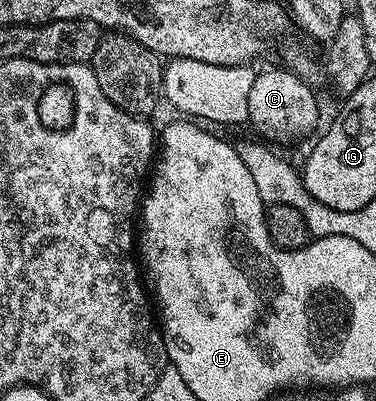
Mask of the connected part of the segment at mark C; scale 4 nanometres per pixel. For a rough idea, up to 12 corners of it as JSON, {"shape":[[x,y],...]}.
{"shape":[[287,67],[257,71],[250,124],[300,140],[320,120],[313,85]]}

